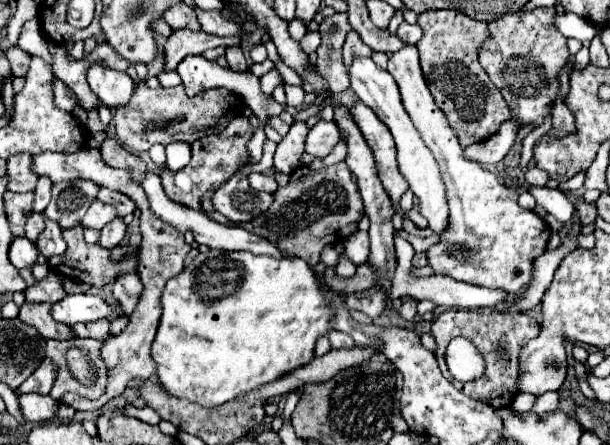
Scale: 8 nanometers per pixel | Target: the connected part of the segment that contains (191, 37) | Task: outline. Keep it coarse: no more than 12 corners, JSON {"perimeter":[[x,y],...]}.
{"perimeter":[[174,29],[166,37],[164,71],[186,55],[236,45],[240,37],[214,37],[204,31]]}

